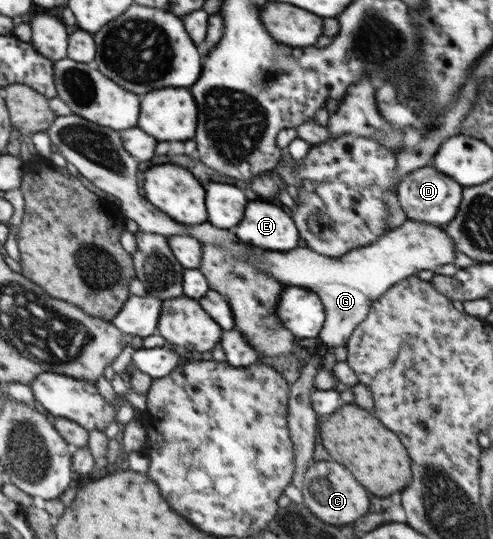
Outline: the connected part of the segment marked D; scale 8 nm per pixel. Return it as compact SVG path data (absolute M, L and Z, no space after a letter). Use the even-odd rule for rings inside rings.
M430 165L405 175L399 182L396 198L407 219L444 227L455 218L462 202L462 193L461 184Z

